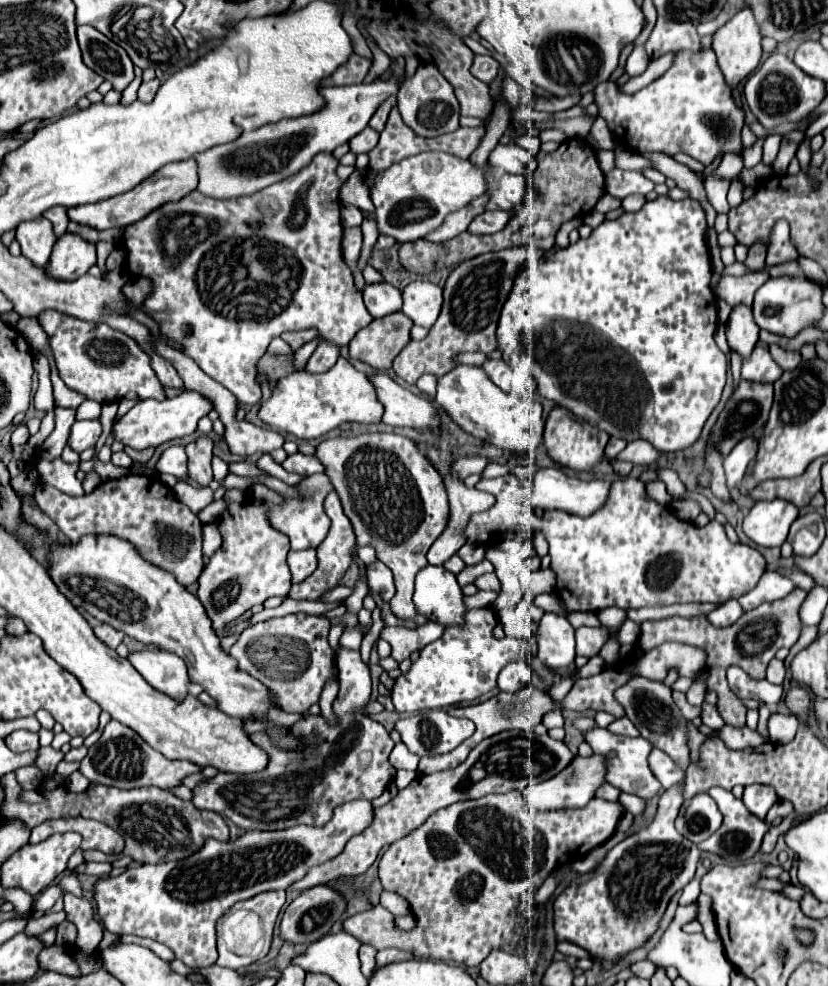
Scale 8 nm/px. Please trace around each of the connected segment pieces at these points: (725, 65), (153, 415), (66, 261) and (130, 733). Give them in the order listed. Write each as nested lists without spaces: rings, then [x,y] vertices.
[[[741,10],[735,18],[731,18],[723,28],[719,28],[713,34],[711,48],[715,50],[717,56],[717,66],[727,82],[727,86],[737,88],[743,78],[747,78],[759,64],[761,60],[761,34],[757,30],[757,22],[751,14],[751,10]]]
[[[183,388],[183,392],[175,398],[167,400],[139,400],[119,422],[113,422],[115,438],[121,440],[125,446],[131,446],[135,450],[145,450],[145,448],[157,448],[159,444],[165,444],[173,438],[183,438],[189,436],[197,430],[197,422],[207,416],[213,410],[213,402],[205,398],[199,392]]]
[[[63,234],[53,248],[47,274],[51,278],[77,280],[91,266],[97,264],[95,244],[83,240],[79,234]]]
[[[111,720],[105,726],[105,732],[97,744],[89,748],[89,754],[81,762],[81,772],[85,778],[97,784],[105,786],[115,786],[123,790],[131,788],[145,788],[145,786],[157,786],[161,790],[171,790],[175,786],[183,784],[183,778],[189,774],[201,772],[201,766],[191,764],[191,762],[181,762],[181,760],[169,760],[155,748],[151,748],[135,730],[129,726]]]

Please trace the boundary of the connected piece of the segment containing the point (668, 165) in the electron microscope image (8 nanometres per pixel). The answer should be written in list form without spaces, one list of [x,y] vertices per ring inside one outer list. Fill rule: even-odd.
[[[647,154],[645,158],[649,158],[659,172],[663,172],[667,178],[671,178],[671,180],[677,184],[677,188],[685,190],[691,200],[697,200],[697,202],[703,206],[703,210],[705,210],[705,214],[707,214],[707,222],[709,222],[709,226],[713,228],[717,212],[713,210],[711,204],[707,204],[703,180],[701,180],[691,168],[687,168],[687,166],[683,166],[683,164],[679,164],[679,162],[675,162],[671,156]]]

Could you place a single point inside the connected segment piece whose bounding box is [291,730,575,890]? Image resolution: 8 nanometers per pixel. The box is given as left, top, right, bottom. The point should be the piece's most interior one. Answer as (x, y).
(509, 761)

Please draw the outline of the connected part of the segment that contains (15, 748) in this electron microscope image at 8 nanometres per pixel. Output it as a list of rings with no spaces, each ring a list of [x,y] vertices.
[[[15,730],[13,734],[9,734],[5,738],[5,744],[15,753],[23,753],[39,748],[37,734],[35,732],[29,732],[29,730]]]

